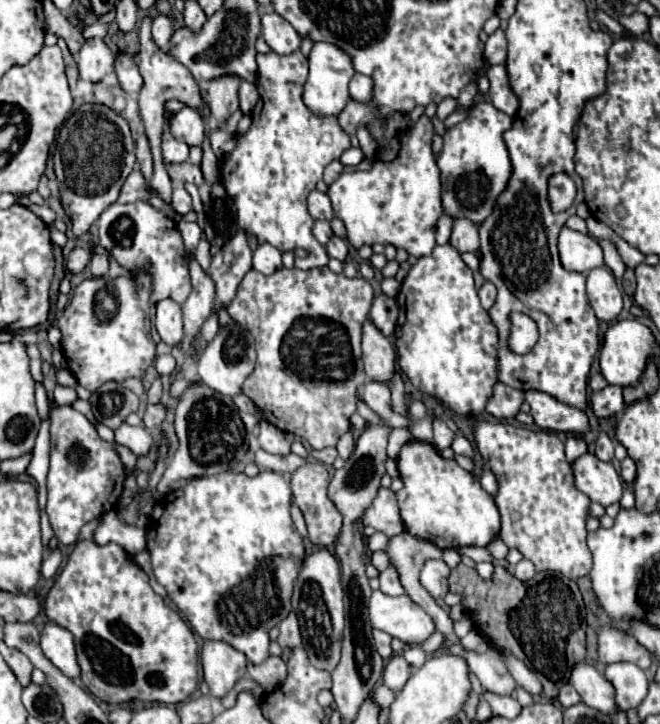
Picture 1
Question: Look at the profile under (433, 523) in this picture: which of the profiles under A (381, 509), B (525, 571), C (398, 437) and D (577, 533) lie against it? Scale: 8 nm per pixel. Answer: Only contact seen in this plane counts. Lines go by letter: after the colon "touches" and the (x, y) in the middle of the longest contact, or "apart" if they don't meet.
A: touches (399, 512)
B: apart
C: touches (403, 446)
D: touches (499, 515)

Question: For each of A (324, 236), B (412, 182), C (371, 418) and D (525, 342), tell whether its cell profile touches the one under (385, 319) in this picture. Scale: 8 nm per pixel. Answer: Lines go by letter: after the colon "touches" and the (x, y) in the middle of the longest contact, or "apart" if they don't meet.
A: apart
B: apart
C: apart
D: apart

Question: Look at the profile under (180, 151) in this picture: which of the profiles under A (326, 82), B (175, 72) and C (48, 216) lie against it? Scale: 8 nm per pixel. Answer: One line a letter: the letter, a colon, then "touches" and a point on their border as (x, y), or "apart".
A: apart
B: touches (160, 147)
C: apart

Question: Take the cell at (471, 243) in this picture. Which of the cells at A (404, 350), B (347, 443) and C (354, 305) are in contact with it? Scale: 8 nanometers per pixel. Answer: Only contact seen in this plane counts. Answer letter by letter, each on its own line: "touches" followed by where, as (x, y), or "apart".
A: touches (454, 247)
B: apart
C: apart

